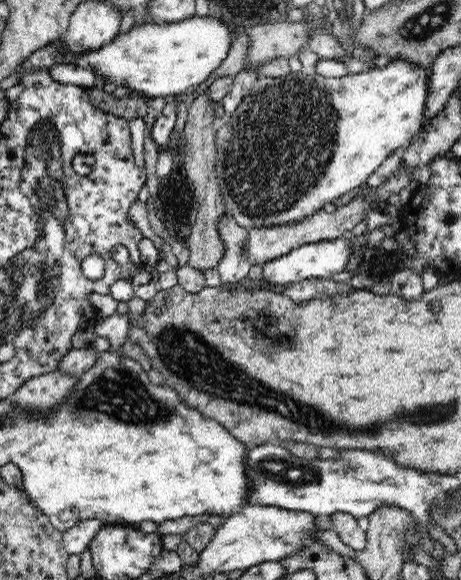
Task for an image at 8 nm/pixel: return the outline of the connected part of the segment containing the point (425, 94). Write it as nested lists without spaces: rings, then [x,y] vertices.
[[[406,60],[383,61],[376,69],[364,73],[349,73],[344,77],[330,78],[315,75],[291,73],[284,77],[259,77],[244,97],[240,106],[231,114],[229,120],[218,131],[216,137],[216,175],[222,189],[222,199],[226,205],[226,215],[232,217],[238,225],[249,228],[270,227],[293,224],[323,210],[325,203],[333,203],[347,192],[357,191],[360,185],[378,169],[394,152],[401,152],[418,135],[424,123],[426,101],[429,97],[428,69],[411,65]]]

